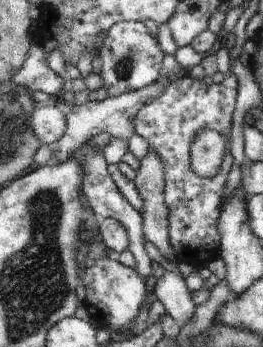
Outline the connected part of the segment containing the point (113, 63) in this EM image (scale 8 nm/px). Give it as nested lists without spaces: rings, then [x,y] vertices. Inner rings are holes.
[[[116,22],[104,32],[104,41],[98,49],[100,58],[99,76],[102,87],[109,96],[118,96],[154,83],[160,77],[162,49],[158,47],[143,22]]]

